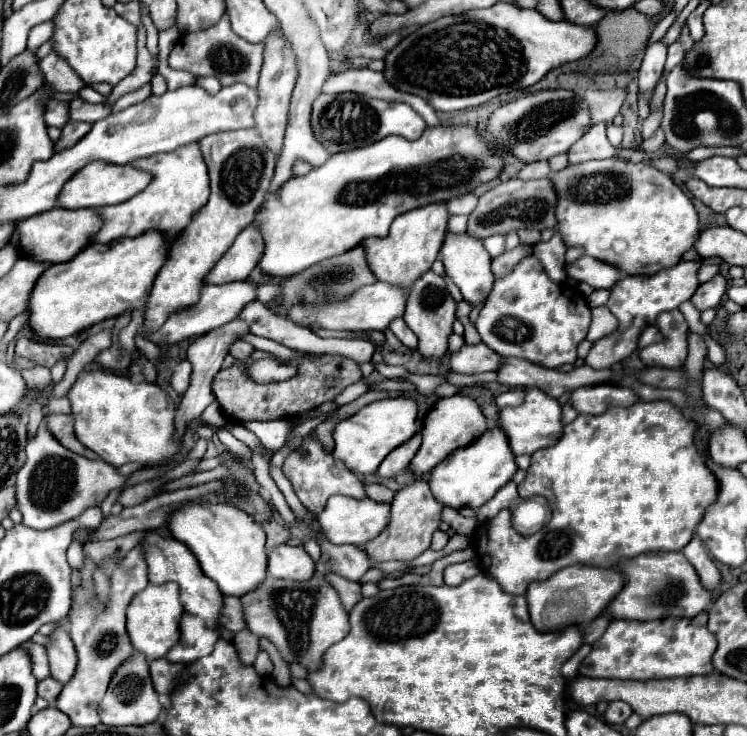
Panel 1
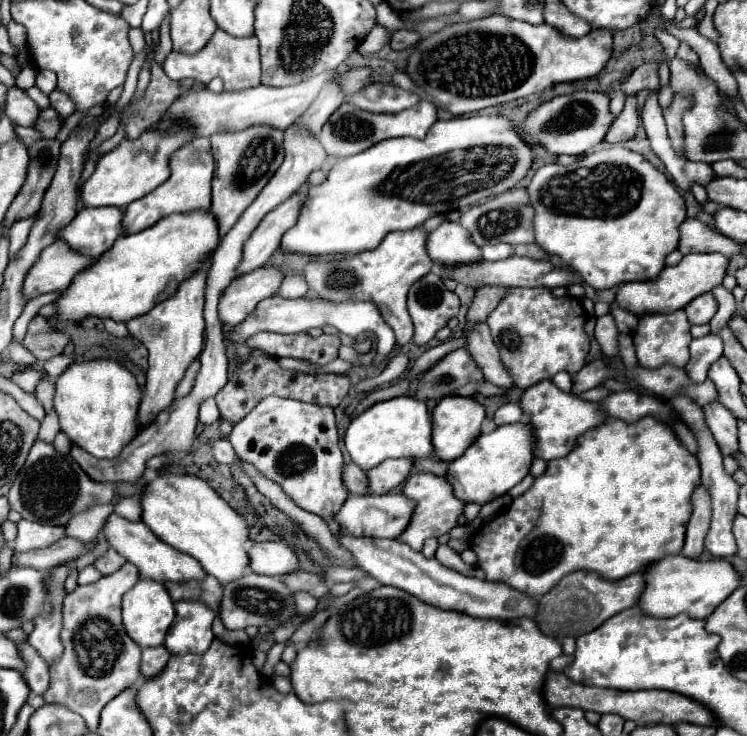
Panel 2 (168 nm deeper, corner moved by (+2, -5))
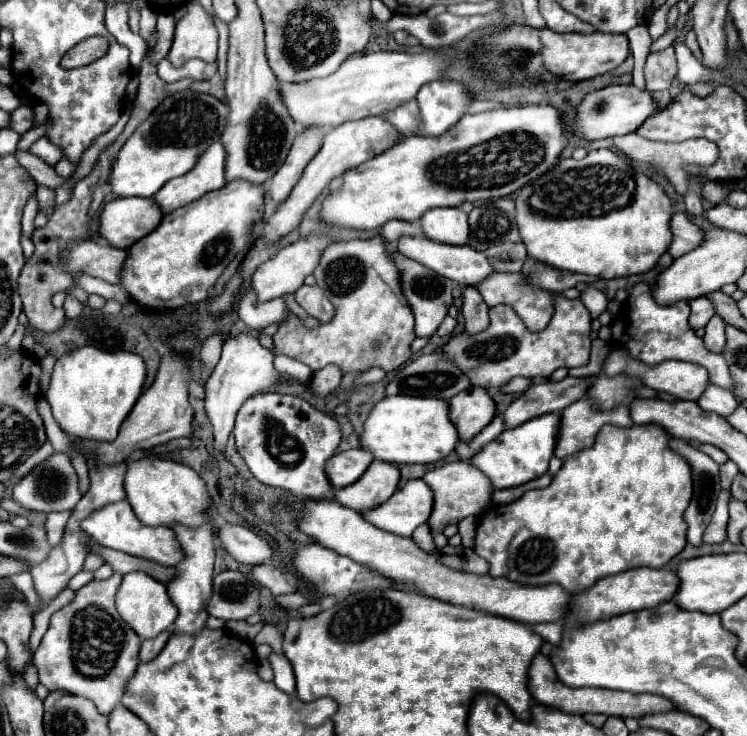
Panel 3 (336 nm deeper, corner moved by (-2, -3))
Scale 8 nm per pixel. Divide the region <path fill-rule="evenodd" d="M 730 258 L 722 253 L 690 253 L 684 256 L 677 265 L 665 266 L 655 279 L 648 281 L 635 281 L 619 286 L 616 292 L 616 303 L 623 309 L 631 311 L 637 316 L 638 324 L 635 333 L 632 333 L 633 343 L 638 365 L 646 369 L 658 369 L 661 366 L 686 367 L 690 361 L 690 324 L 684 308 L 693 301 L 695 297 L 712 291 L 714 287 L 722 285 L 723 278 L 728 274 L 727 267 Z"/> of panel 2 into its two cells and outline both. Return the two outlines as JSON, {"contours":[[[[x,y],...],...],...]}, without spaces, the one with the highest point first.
{"contours":[[[[690,253],[684,256],[677,265],[665,266],[655,279],[635,281],[619,286],[616,292],[616,303],[633,315],[671,314],[684,310],[695,297],[712,291],[722,285],[723,278],[728,274],[730,258],[722,253]]],[[[684,310],[671,314],[641,314],[632,333],[638,365],[646,369],[658,369],[661,366],[686,367],[690,361],[690,324]]]]}

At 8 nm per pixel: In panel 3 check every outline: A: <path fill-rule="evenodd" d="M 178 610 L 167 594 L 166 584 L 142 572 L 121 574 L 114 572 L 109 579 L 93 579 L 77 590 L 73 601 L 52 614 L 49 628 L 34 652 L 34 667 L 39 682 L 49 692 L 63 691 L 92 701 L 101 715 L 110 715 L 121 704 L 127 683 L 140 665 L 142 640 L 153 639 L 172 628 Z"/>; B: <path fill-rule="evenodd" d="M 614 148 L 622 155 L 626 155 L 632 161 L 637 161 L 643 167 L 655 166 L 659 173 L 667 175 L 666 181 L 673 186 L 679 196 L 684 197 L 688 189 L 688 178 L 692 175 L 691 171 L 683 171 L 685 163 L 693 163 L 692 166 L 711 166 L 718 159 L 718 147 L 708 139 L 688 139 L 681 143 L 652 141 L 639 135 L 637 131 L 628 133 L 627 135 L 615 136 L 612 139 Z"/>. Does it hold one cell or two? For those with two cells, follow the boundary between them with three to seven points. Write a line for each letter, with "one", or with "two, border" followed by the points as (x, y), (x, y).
A: two, border (123, 574), (115, 593), (115, 607), (118, 615), (141, 640)
B: one

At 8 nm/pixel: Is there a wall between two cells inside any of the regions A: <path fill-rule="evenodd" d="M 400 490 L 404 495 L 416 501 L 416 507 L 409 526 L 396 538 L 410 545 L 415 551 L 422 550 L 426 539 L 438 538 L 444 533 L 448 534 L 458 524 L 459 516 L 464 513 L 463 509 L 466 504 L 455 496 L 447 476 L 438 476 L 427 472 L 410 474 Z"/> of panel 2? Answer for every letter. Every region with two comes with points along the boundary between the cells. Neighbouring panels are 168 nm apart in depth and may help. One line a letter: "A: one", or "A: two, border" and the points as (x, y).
A: one

